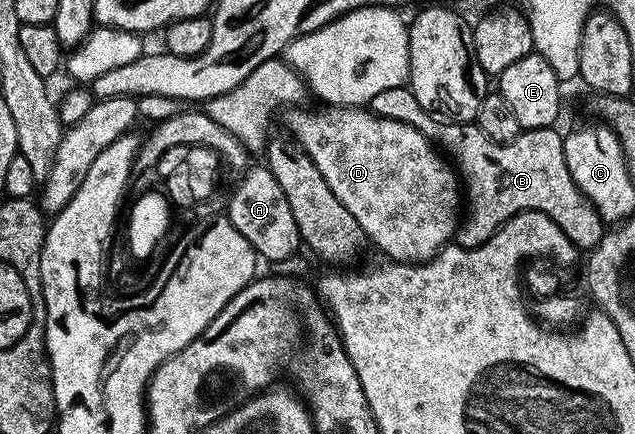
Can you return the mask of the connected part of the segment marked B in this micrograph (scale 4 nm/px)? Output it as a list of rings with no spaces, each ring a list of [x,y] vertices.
[[[406,85],[380,91],[380,95],[370,100],[368,109],[381,117],[411,125],[435,146],[454,156],[452,161],[460,174],[465,196],[470,196],[470,217],[461,218],[456,232],[457,244],[465,249],[480,247],[492,239],[494,232],[505,225],[508,218],[526,209],[548,215],[548,219],[552,219],[552,223],[556,223],[556,227],[560,227],[560,231],[572,239],[579,251],[596,248],[608,232],[607,222],[595,211],[593,203],[584,196],[580,187],[576,187],[568,171],[563,134],[557,133],[557,128],[527,129],[516,140],[502,145],[484,135],[473,124],[439,119],[417,102],[416,96]]]

